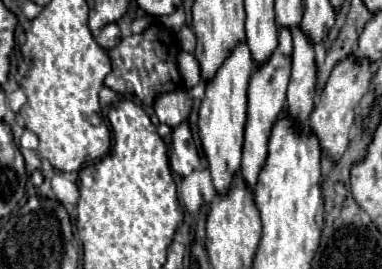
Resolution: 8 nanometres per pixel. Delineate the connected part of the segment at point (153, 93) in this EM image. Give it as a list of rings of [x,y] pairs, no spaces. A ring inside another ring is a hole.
[[[149,25],[141,35],[129,35],[123,37],[119,43],[119,55],[121,55],[121,67],[113,67],[113,71],[105,77],[105,85],[117,93],[121,93],[125,99],[141,101],[145,105],[153,105],[155,97],[167,91],[177,91],[183,87],[179,69],[177,69],[177,55],[181,51],[177,35],[159,25]]]

